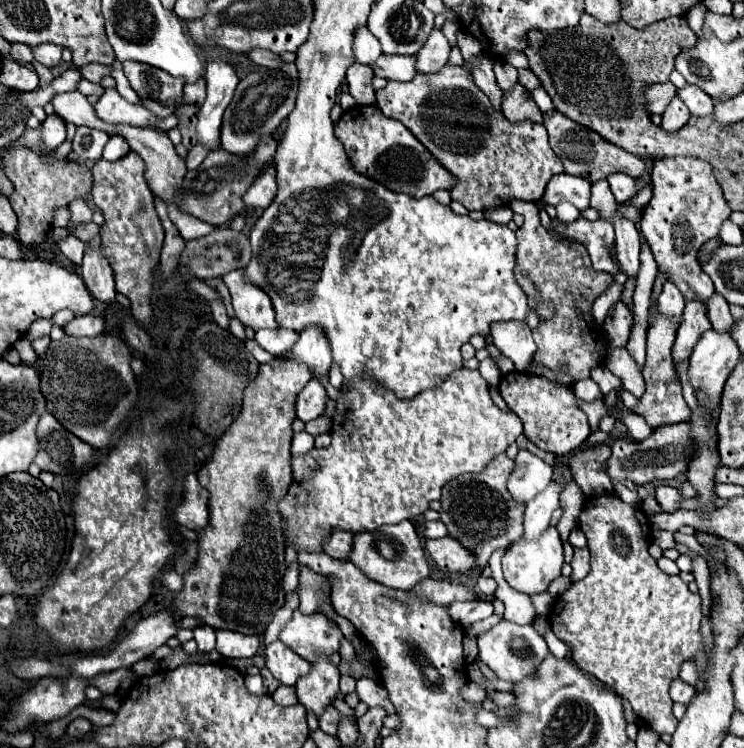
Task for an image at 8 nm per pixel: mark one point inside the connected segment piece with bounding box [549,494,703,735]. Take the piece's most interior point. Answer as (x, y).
(629, 624)

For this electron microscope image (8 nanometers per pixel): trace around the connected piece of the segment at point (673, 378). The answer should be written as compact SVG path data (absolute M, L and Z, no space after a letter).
M657 311L657 317L653 321L653 325L647 329L647 361L645 361L645 369L643 369L643 377L647 383L647 389L643 393L643 397L639 399L639 407L637 407L637 415L643 415L645 421L657 429L661 425L673 425L673 423L683 423L691 419L691 409L687 407L683 395L681 395L681 381L677 377L677 371L673 369L673 359L671 359L671 347L675 341L675 333L677 333L677 323L671 321L669 317L661 315Z

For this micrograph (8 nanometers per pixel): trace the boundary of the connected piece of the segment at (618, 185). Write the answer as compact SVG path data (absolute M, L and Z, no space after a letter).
M613 173L613 177L607 179L609 185L611 185L611 193L615 195L615 199L619 203L625 203L625 201L631 201L635 195L637 195L637 183L633 177L629 175L623 175L623 173Z

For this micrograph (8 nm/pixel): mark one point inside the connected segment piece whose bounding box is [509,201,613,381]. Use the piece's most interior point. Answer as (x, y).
(562, 272)

